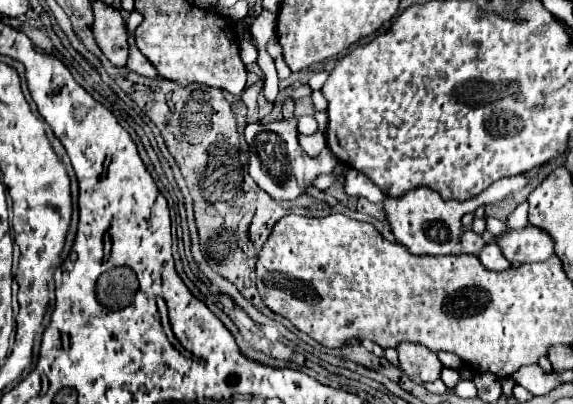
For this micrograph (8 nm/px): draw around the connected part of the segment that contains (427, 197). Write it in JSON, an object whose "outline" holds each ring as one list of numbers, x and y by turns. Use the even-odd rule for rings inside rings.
{"outline":[[515,176,497,180,497,184,491,184,483,194,479,194,473,200,467,200,465,204,457,204,457,200,443,200,437,196,437,192,429,188,415,188,413,192,407,192,401,198,385,198,383,208,387,214,387,220,391,224,393,236,399,244,403,244,411,254,415,256,449,256,457,252,459,240,461,240,461,218,467,212,477,210,481,204,503,200,507,194,513,194,517,190,523,190,527,186,529,178]]}

